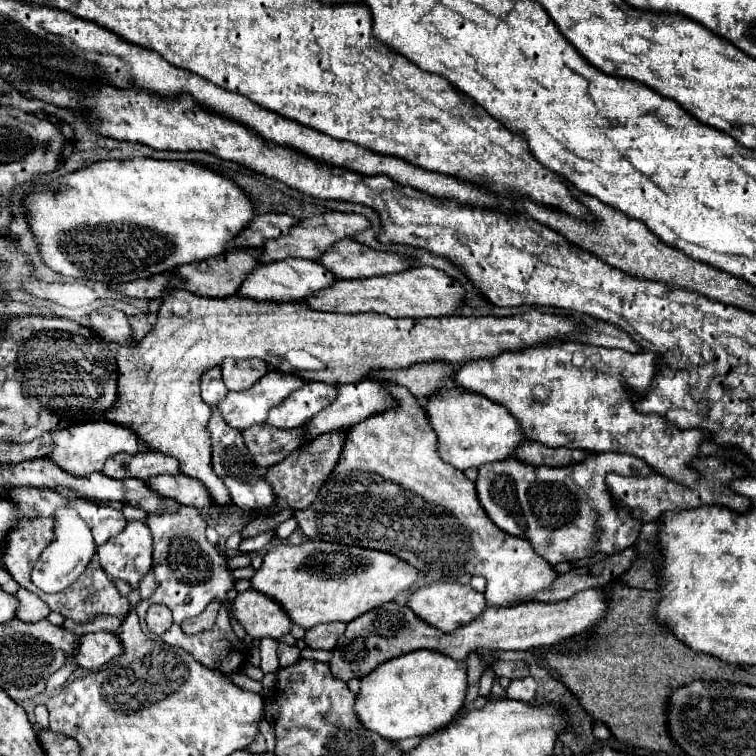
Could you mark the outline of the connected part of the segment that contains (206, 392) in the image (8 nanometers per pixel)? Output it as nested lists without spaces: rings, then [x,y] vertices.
[[[211,368],[203,374],[201,378],[201,398],[205,404],[215,406],[219,400],[223,400],[223,396],[227,394],[227,386],[221,380],[221,370],[219,368]]]

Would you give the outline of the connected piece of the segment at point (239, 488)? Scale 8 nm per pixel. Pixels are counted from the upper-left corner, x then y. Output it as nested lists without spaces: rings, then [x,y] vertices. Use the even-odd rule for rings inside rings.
[[[213,408],[211,422],[209,422],[209,434],[211,434],[211,440],[213,440],[213,470],[225,482],[225,486],[229,488],[233,504],[239,506],[241,510],[269,512],[275,506],[275,492],[269,486],[269,482],[265,482],[265,472],[267,470],[259,470],[255,466],[255,462],[251,462],[251,454],[249,454],[249,450],[243,442],[241,432],[227,426],[223,422],[223,418],[217,414],[215,408]]]

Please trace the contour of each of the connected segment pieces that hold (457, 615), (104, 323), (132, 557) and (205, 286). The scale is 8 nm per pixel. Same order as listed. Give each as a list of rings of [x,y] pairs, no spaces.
[[[435,582],[435,584],[413,590],[407,598],[407,606],[419,618],[423,618],[423,622],[427,622],[429,626],[435,626],[443,632],[451,632],[451,630],[471,622],[473,618],[477,618],[487,604],[485,604],[485,596],[477,590],[473,590],[471,586],[463,586],[459,582]]]
[[[105,306],[91,314],[91,326],[101,334],[105,342],[111,346],[133,346],[129,320],[123,312]]]
[[[127,522],[123,532],[99,548],[101,568],[137,590],[141,578],[151,570],[151,542],[151,532],[143,522]]]
[[[231,250],[219,254],[219,258],[207,258],[207,262],[193,262],[193,266],[177,266],[171,270],[173,278],[169,280],[171,290],[187,290],[197,296],[207,296],[207,298],[227,298],[237,294],[239,286],[243,284],[245,276],[255,268],[259,250]]]

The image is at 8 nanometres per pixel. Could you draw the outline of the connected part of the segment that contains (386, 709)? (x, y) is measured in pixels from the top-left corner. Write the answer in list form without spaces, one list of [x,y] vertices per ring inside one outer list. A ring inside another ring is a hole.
[[[415,650],[383,662],[377,670],[361,678],[359,692],[355,694],[355,716],[385,740],[401,740],[411,736],[427,736],[445,728],[463,706],[467,694],[465,662],[433,650]]]

